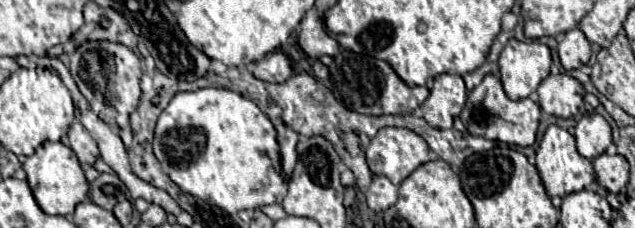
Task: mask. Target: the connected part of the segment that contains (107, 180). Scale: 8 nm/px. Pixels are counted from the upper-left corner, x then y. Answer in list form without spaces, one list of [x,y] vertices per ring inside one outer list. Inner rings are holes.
[[[99,174],[99,178],[89,184],[91,200],[105,210],[113,210],[113,206],[121,198],[125,198],[125,194],[127,194],[127,188],[117,174]]]

